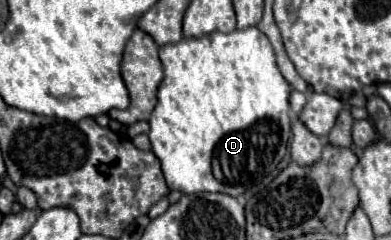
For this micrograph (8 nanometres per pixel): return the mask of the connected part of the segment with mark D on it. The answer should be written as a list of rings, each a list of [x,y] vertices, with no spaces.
[[[246,27],[244,31],[232,31],[232,33],[220,33],[214,31],[210,35],[202,35],[202,37],[184,37],[178,43],[170,43],[170,45],[162,45],[160,47],[160,61],[164,67],[164,79],[158,87],[158,103],[152,111],[150,117],[150,143],[152,143],[152,151],[154,155],[160,159],[162,163],[162,171],[168,183],[168,189],[178,189],[182,193],[200,193],[200,191],[212,191],[212,193],[226,193],[232,197],[240,197],[246,189],[250,189],[254,183],[262,181],[268,173],[272,173],[276,169],[276,165],[282,161],[284,153],[286,153],[286,145],[290,139],[290,85],[288,81],[282,77],[282,73],[278,71],[276,65],[276,55],[270,47],[270,41],[264,33],[260,33],[256,27]]]

